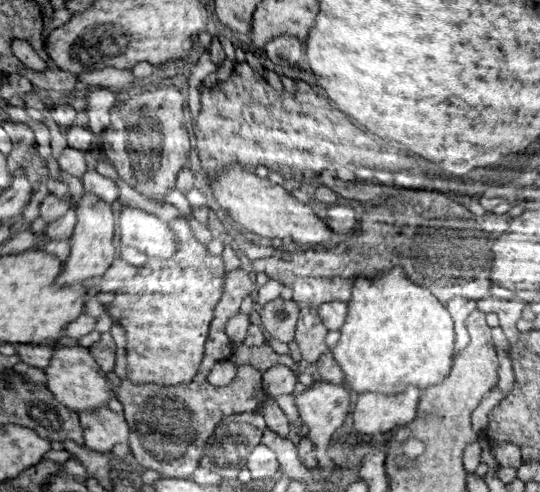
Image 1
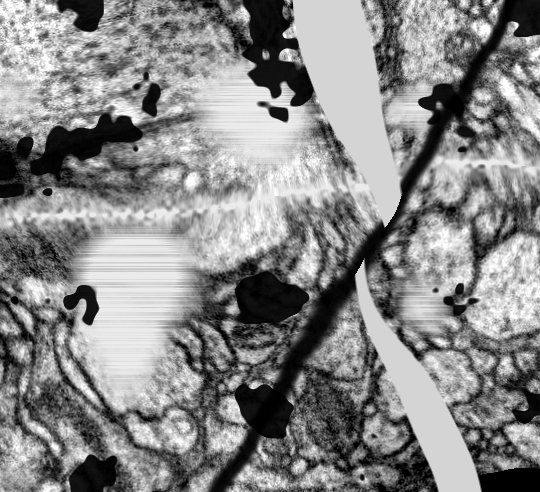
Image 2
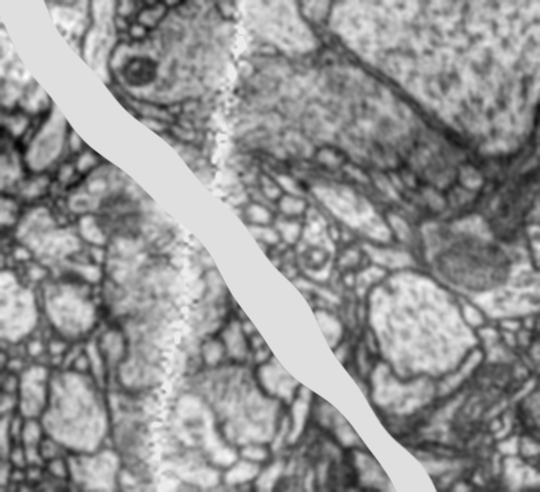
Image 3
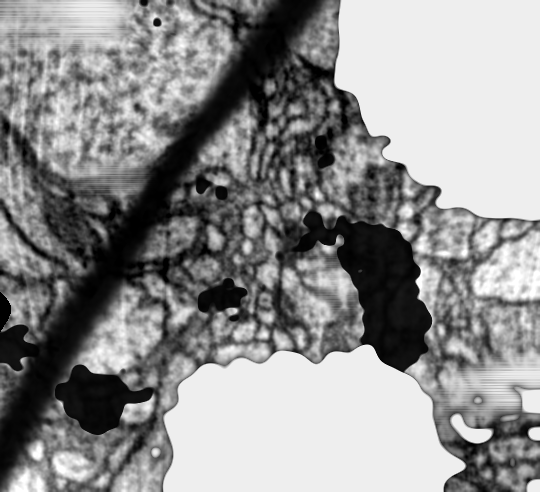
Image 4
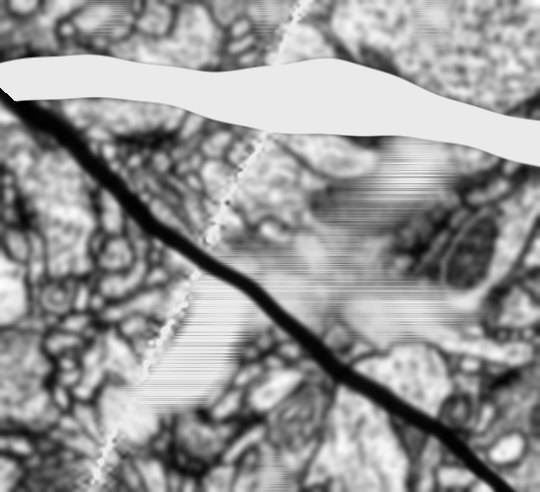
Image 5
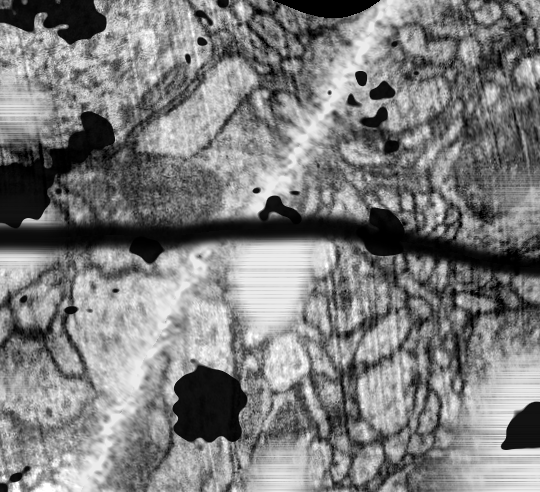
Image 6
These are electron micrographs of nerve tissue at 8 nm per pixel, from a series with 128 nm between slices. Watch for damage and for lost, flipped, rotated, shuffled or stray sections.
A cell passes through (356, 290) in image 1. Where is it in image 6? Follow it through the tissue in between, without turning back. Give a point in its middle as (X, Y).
(120, 335)

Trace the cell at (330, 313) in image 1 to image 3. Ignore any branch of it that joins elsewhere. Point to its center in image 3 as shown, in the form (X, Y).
(367, 277)

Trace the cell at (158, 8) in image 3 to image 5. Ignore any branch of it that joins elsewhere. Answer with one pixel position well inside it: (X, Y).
(157, 19)

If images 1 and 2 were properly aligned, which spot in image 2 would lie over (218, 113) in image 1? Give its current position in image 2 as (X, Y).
(328, 143)

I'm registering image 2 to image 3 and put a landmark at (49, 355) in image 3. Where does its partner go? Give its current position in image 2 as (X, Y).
(457, 340)

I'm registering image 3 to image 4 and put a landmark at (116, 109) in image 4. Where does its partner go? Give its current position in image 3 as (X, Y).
(459, 57)

